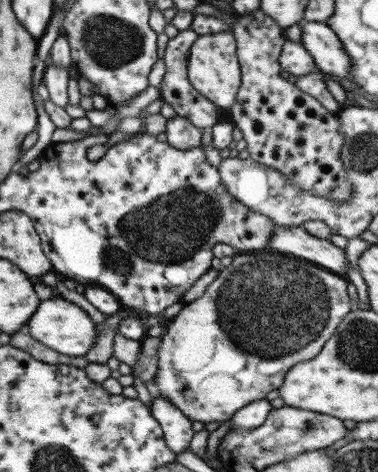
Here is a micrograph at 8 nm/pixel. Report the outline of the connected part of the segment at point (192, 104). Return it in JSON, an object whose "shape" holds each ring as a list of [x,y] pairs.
{"shape":[[[187,29],[179,31],[173,38],[168,39],[164,49],[160,52],[165,72],[162,74],[158,91],[160,92],[160,98],[174,110],[177,117],[186,118],[193,126],[202,130],[212,127],[225,115],[225,112],[209,102],[202,94],[199,94],[189,84],[186,77],[187,55],[189,54],[191,43],[197,36],[196,32]]]}

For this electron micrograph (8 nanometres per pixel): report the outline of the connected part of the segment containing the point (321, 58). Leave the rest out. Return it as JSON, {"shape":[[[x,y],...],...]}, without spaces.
{"shape":[[[302,20],[300,43],[311,55],[316,68],[322,74],[331,74],[335,78],[348,78],[351,61],[339,42],[337,35],[323,22]]]}

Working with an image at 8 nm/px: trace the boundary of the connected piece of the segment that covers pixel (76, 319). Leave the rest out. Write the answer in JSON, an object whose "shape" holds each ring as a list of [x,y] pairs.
{"shape":[[[54,295],[50,299],[39,301],[37,310],[27,320],[21,332],[27,332],[31,338],[55,352],[67,356],[83,356],[95,340],[96,324],[79,306],[59,295]]]}

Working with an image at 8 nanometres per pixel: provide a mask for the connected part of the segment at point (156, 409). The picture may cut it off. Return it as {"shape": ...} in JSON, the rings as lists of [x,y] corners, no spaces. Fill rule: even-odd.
{"shape":[[[147,382],[147,389],[152,395],[150,414],[159,423],[167,448],[174,452],[185,450],[193,436],[191,421],[173,406],[163,395],[157,393],[155,384]]]}

